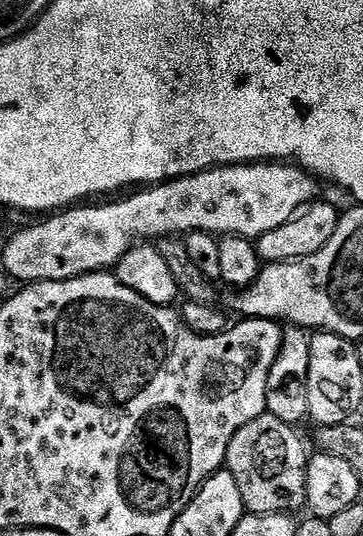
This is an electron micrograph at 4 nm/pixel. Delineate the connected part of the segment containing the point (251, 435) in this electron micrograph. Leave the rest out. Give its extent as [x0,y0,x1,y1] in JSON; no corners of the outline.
[225,414,309,513]

